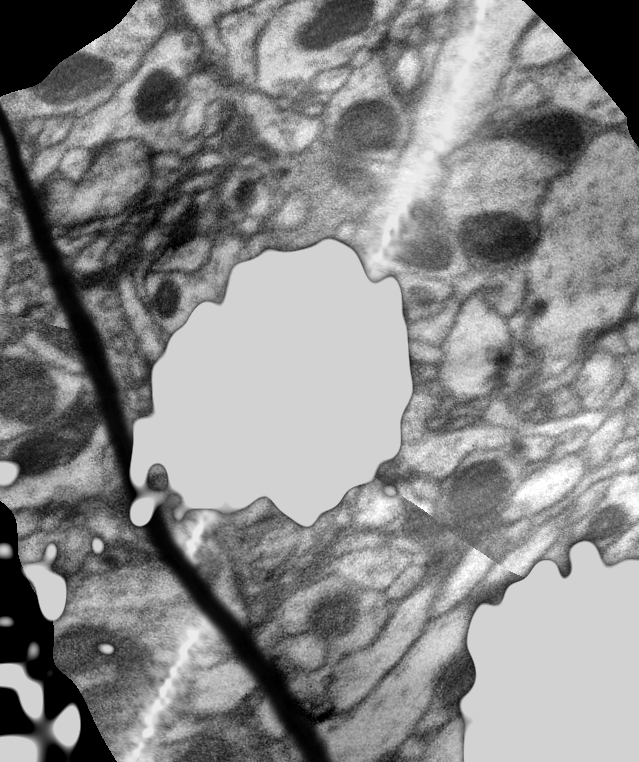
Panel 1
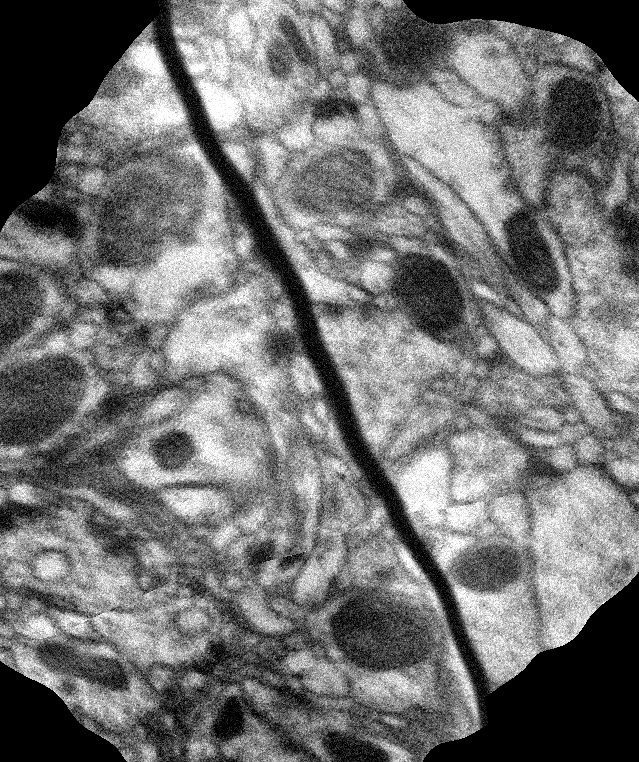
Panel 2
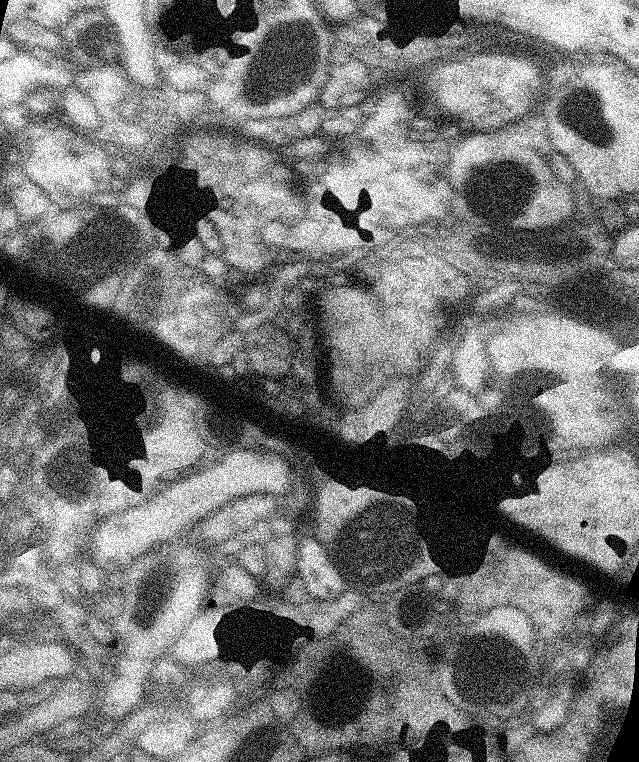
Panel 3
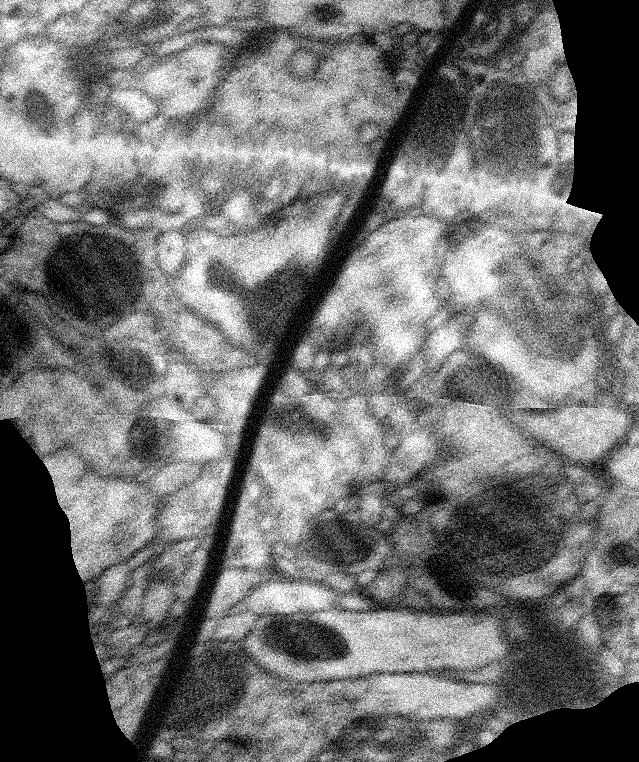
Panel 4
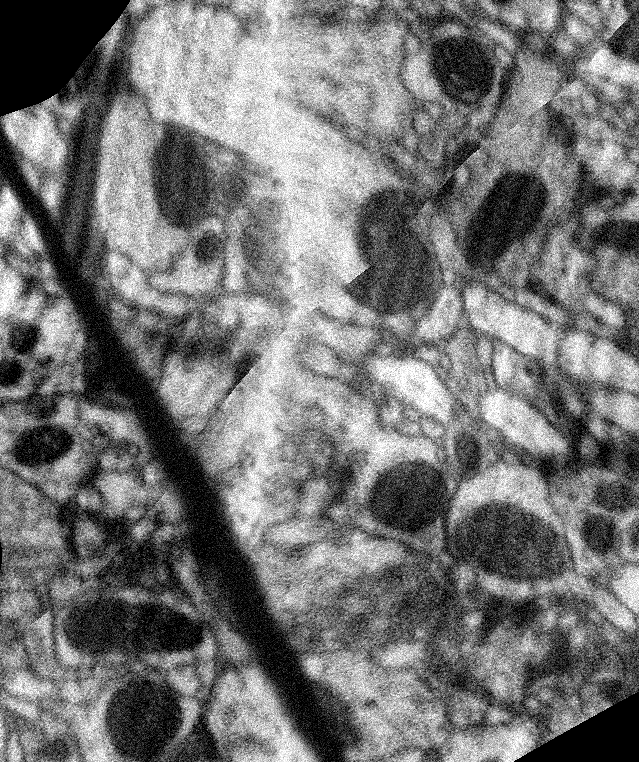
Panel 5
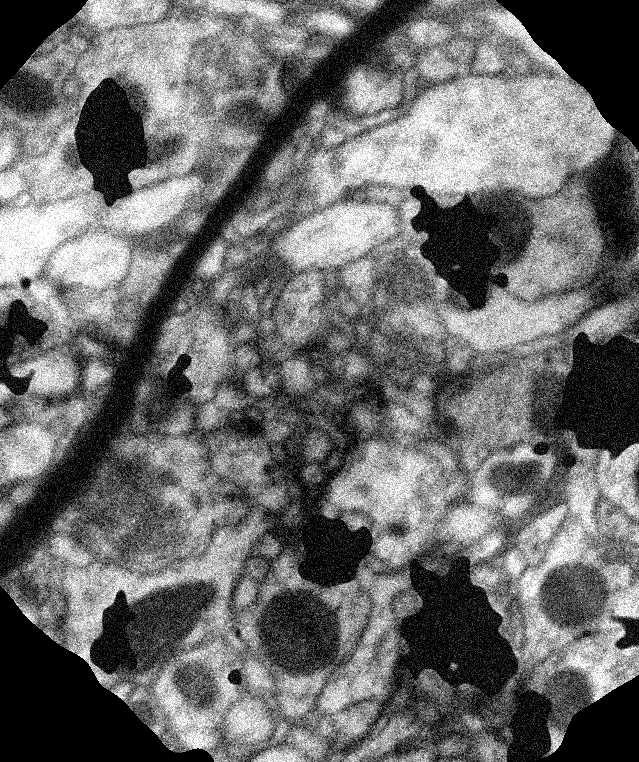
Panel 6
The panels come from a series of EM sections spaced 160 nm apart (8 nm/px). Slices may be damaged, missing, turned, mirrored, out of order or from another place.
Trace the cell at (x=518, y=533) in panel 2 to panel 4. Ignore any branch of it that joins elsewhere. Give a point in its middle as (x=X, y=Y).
(x=170, y=477)

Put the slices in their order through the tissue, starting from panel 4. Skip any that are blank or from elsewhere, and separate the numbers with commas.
4, 2, 1, 6, 5, 3

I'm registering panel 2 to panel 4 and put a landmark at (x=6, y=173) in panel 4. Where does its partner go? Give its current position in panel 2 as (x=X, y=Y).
(x=317, y=743)

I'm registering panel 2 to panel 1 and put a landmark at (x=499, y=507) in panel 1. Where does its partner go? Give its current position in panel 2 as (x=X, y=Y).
(x=464, y=292)

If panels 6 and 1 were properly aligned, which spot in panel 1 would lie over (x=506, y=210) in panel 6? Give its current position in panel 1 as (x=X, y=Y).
(x=518, y=235)

